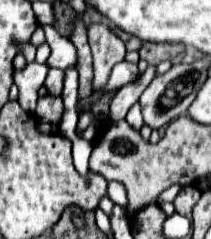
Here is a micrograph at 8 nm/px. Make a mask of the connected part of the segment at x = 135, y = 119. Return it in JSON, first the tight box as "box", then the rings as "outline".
{"box":[127,104,143,130],"outline":[[[135,104],[133,106],[133,110],[129,110],[129,114],[127,114],[127,124],[131,126],[131,128],[135,128],[135,130],[141,130],[143,128],[143,116],[141,116],[141,108]]]}

